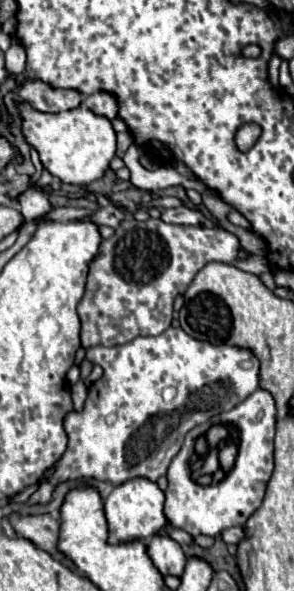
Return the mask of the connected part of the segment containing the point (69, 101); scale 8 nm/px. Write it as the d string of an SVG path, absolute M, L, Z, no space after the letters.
M26 79L26 83L18 89L18 95L28 101L34 109L42 113L62 113L80 105L82 97L72 89L52 89L50 85L38 79Z

